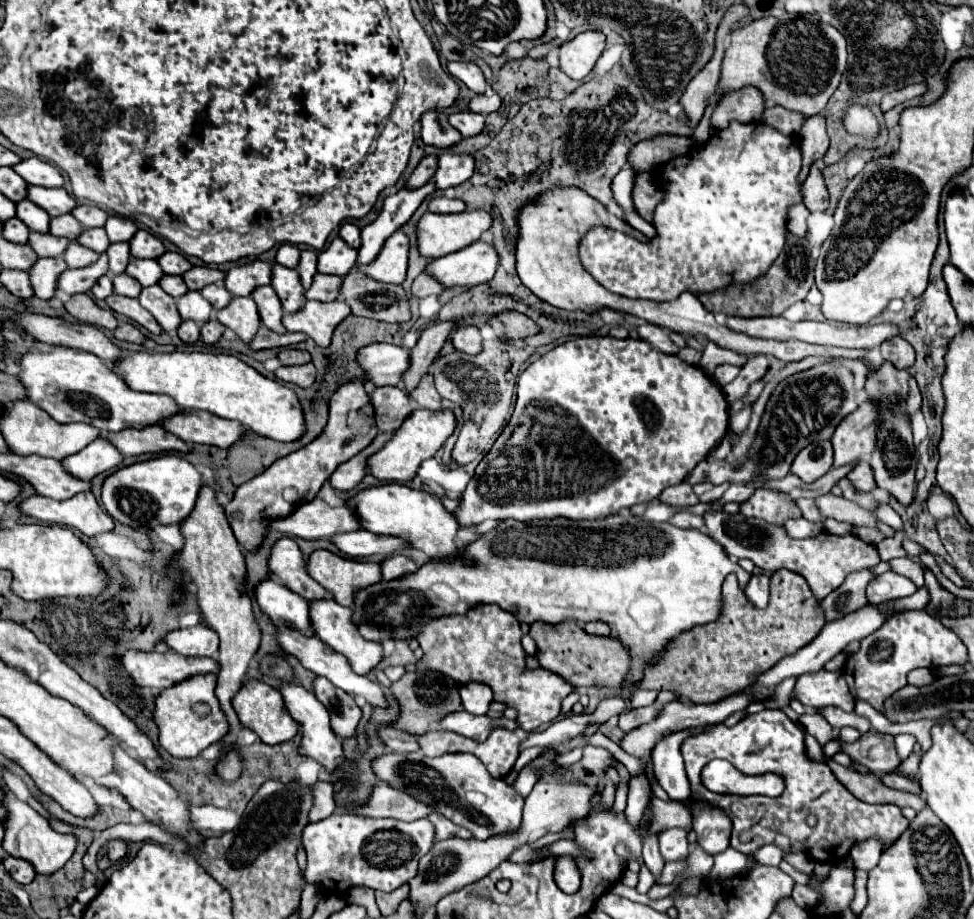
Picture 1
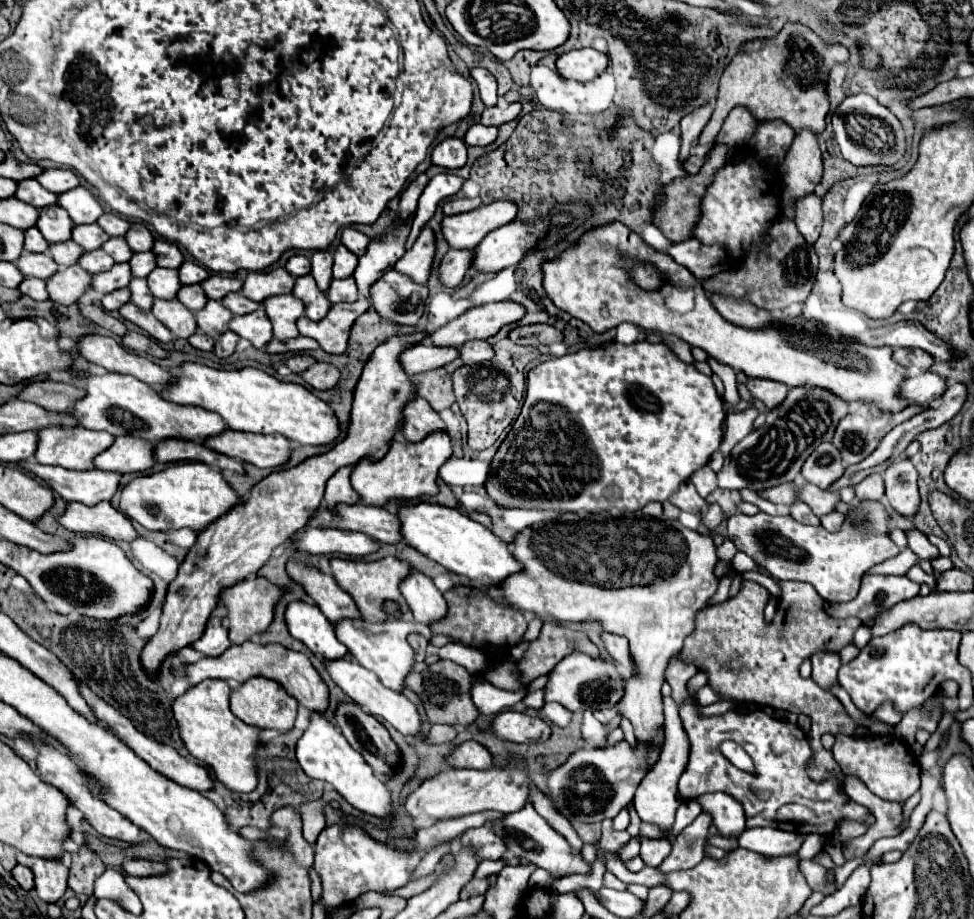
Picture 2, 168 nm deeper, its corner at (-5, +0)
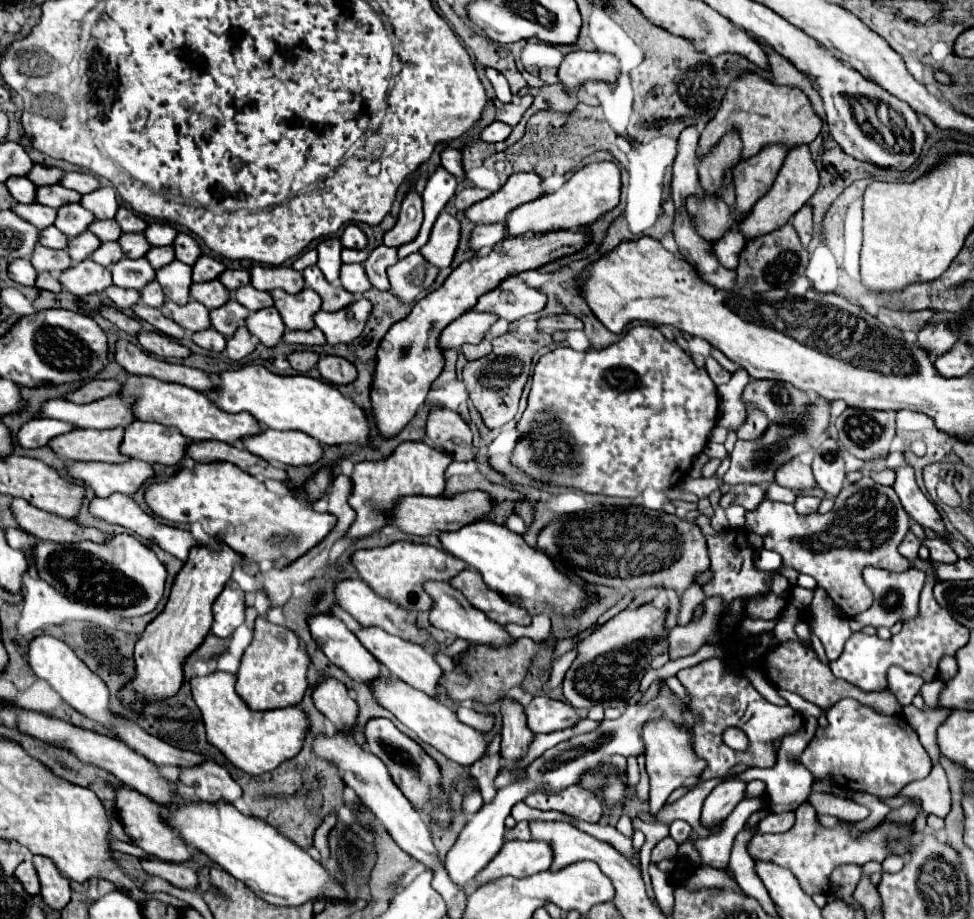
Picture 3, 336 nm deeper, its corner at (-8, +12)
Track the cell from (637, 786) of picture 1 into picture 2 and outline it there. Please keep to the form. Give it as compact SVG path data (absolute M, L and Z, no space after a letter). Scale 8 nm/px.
M642 840L640 858L646 866L660 866L662 860L672 852L672 842L660 842L660 840Z

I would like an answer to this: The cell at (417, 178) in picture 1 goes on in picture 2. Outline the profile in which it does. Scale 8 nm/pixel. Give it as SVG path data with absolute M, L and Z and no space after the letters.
M420 174L414 182L408 184L408 188L402 192L400 196L400 210L398 210L398 218L400 220L408 220L416 214L416 206L418 206L418 198L424 190L424 186L428 184L428 176Z

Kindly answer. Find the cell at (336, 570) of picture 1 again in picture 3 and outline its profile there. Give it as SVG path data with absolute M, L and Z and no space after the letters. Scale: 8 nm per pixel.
M393 542L385 548L373 550L357 550L351 556L351 564L357 568L359 578L379 596L395 600L401 608L409 612L421 612L431 608L431 600L423 590L423 582L427 580L449 580L465 568L465 562L453 558L445 550L437 550L427 544L413 544L413 542Z

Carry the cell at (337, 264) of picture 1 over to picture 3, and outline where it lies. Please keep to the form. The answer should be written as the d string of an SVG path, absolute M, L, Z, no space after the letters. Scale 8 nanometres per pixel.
M343 248L343 252L341 252L341 260L345 262L345 264L353 264L353 262L365 262L367 260L367 256L369 256L369 250L365 248L365 250L355 250L355 248Z

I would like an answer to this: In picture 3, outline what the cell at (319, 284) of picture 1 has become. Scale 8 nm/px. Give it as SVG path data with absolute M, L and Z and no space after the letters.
M343 264L339 280L341 280L341 286L351 294L363 294L371 288L361 264Z

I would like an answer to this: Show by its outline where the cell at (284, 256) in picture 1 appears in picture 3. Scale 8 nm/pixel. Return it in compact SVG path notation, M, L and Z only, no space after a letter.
M311 248L311 250L307 250L305 254L301 254L295 262L293 262L293 268L295 270L305 270L307 266L313 266L317 262L317 252Z

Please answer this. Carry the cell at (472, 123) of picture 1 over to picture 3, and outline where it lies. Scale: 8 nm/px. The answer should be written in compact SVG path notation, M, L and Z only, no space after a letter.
M495 120L487 128L483 128L481 140L485 140L485 142L501 142L501 140L505 140L509 136L509 132L511 132L511 126L501 124L499 120Z

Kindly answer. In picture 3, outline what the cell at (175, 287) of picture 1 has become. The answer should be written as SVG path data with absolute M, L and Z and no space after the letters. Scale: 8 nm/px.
M211 280L209 284L191 284L189 294L193 300L201 302L209 310L219 308L227 302L227 290L223 288L223 284L219 280Z

